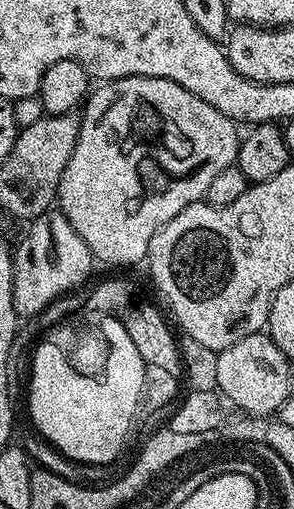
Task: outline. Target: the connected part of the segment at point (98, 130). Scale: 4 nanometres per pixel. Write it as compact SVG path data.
M122 77L96 84L88 92L79 118L77 147L61 175L58 212L73 225L73 231L85 241L92 258L107 265L135 265L146 262L153 235L185 207L202 201L209 183L239 159L241 133L217 107L197 99L169 79Z

